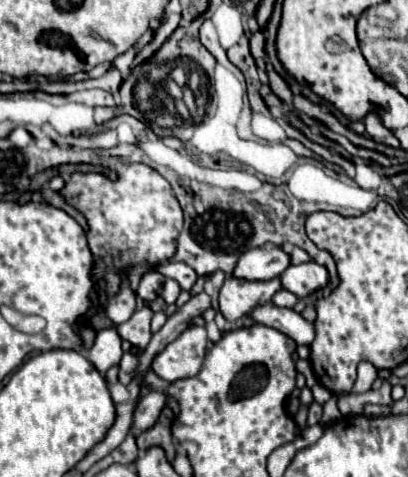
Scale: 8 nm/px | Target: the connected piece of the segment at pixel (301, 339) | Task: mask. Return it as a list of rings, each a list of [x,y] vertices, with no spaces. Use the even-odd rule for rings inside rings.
[[[265,303],[251,311],[251,319],[255,323],[279,329],[281,333],[289,335],[297,345],[311,345],[315,339],[313,323],[309,323],[289,307],[277,307],[275,303]]]

